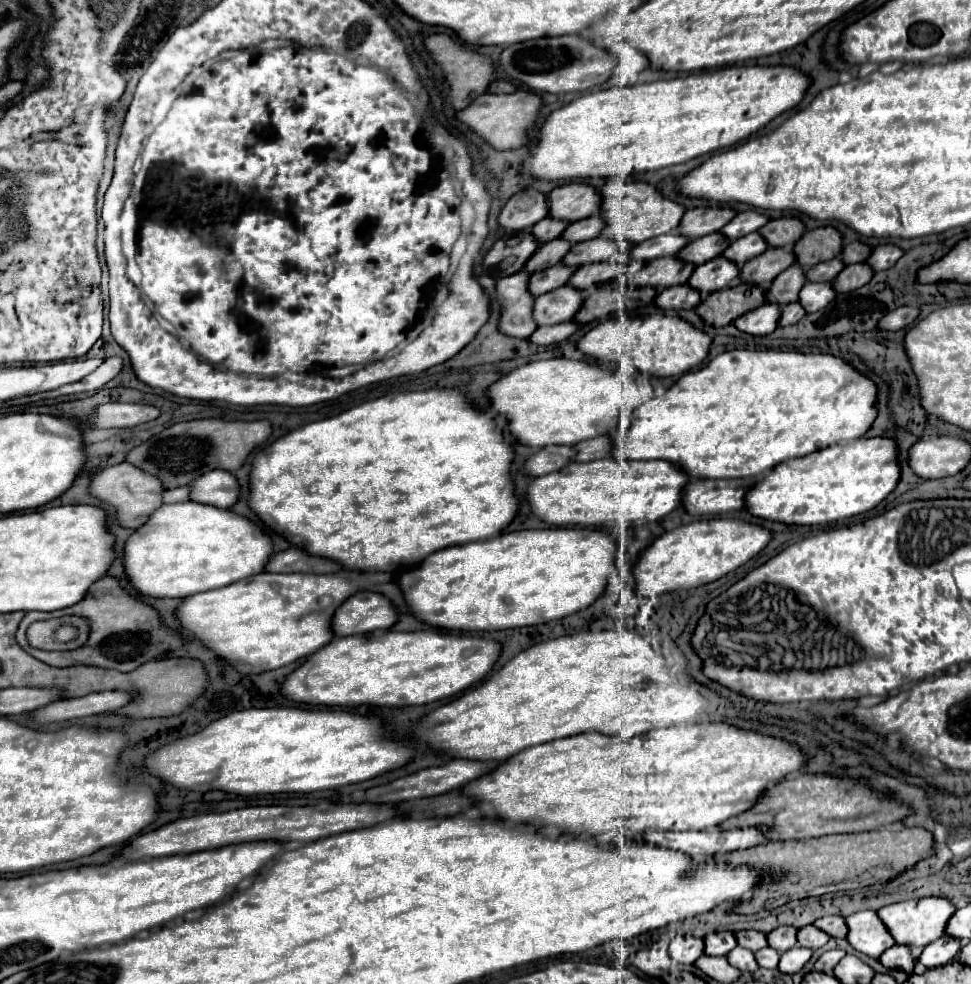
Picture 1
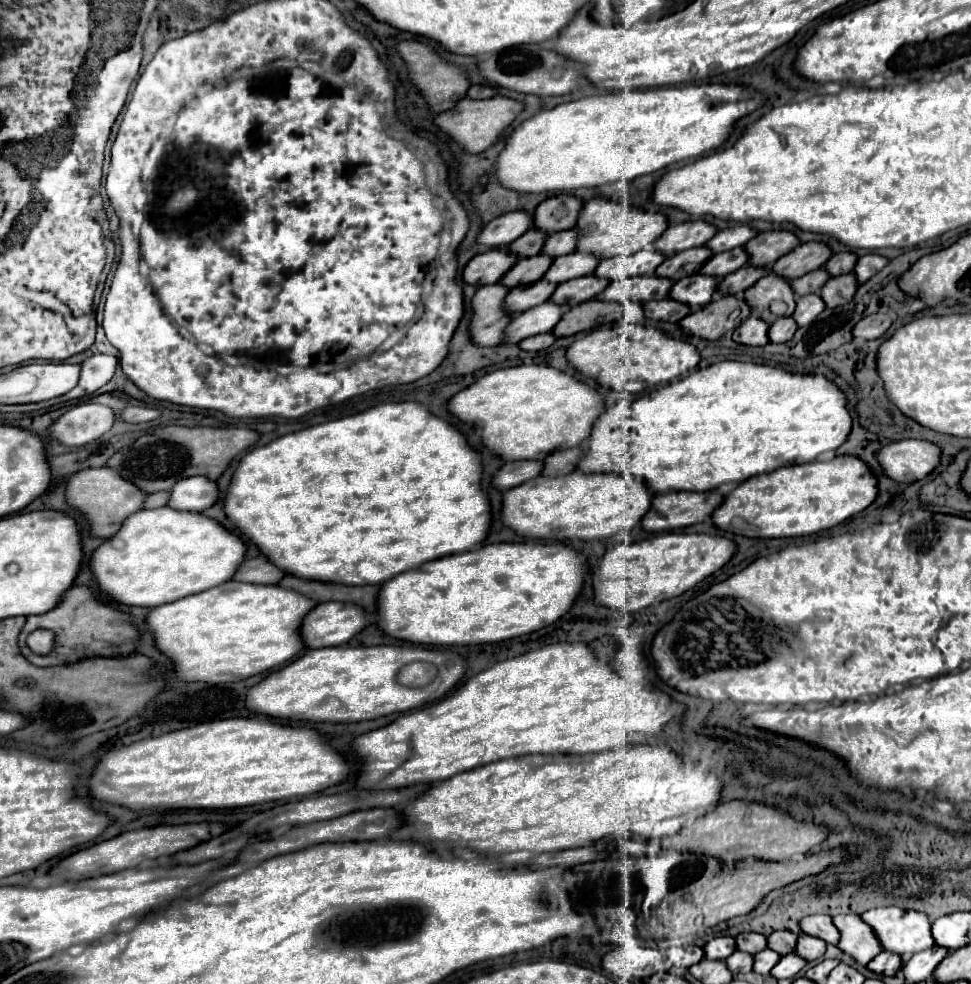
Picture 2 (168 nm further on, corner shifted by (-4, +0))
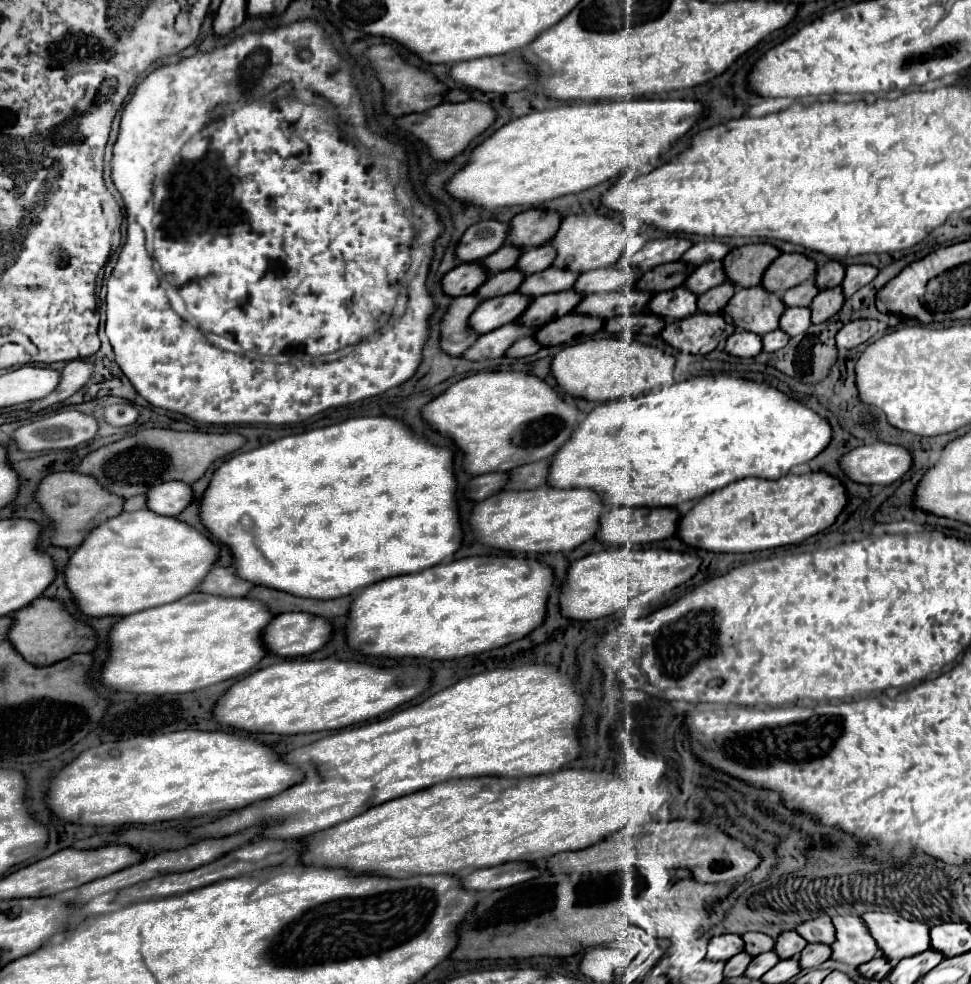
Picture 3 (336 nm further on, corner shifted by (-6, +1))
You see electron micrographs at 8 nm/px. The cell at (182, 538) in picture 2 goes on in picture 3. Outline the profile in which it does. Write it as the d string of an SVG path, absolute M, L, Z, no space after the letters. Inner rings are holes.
M145 508L97 526L71 556L65 578L87 616L129 616L191 594L211 572L217 556L219 546L203 532Z

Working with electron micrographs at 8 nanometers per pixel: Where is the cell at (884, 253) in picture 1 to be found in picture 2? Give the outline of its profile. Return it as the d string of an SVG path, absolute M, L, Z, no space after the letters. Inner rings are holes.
M869 253L869 255L863 255L857 259L857 265L853 269L853 275L855 279L859 281L859 285L863 285L865 281L869 281L875 273L879 273L883 267L887 265L887 259L881 257L881 255L875 255L875 253Z

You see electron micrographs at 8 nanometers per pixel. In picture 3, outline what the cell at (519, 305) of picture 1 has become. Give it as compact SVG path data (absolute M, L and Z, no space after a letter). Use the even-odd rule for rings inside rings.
M477 294L455 298L441 324L441 348L451 356L461 356L475 344L479 334L469 328L469 316L483 300Z

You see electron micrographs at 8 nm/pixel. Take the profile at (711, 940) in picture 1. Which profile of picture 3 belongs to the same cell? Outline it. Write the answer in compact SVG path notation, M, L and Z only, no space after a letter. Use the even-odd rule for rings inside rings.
M737 934L713 936L707 946L707 960L729 960L743 950L743 940Z

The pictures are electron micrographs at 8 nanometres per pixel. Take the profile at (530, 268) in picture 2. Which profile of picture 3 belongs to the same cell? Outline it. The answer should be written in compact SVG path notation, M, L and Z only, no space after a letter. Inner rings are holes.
M517 268L511 270L503 270L497 274L489 274L489 280L477 290L477 294L487 300L487 298L495 298L495 296L503 296L509 292L517 292L519 286L523 284L525 274Z

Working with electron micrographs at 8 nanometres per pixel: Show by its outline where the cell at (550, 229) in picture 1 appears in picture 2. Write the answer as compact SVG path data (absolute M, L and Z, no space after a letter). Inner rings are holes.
M529 229L527 233L523 233L523 237L519 237L519 241L511 243L509 245L509 251L517 257L531 257L531 255L539 255L541 251L541 245L545 241L545 233L541 231L535 231L535 229Z

